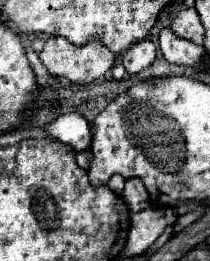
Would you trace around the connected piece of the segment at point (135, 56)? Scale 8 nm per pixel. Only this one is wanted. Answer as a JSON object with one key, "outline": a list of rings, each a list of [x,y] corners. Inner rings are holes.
{"outline":[[[144,39],[144,41],[138,41],[136,45],[132,45],[132,49],[128,49],[122,55],[122,65],[124,65],[126,73],[138,75],[146,67],[150,67],[154,63],[154,59],[156,59],[156,45],[150,39]]]}

